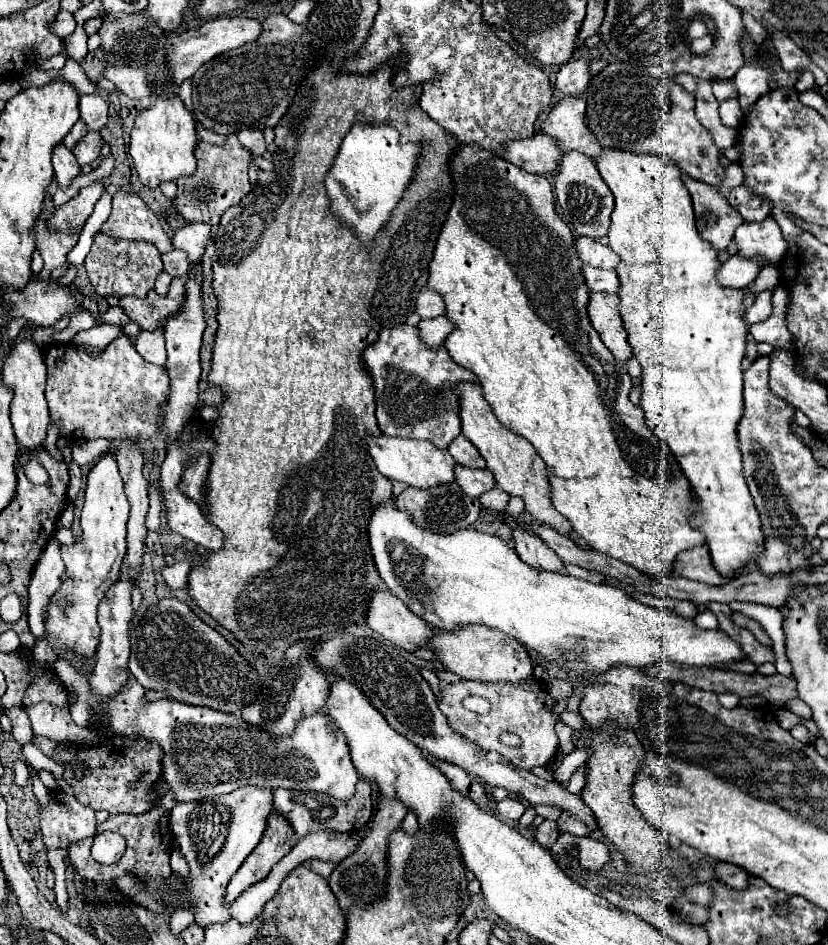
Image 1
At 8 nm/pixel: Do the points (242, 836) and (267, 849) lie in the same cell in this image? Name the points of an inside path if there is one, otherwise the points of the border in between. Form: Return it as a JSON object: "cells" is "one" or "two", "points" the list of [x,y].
{"cells":"two","points":[[226,889],[232,876],[240,869],[240,866],[252,853],[252,850],[260,843],[269,820],[270,812],[273,809]]}

